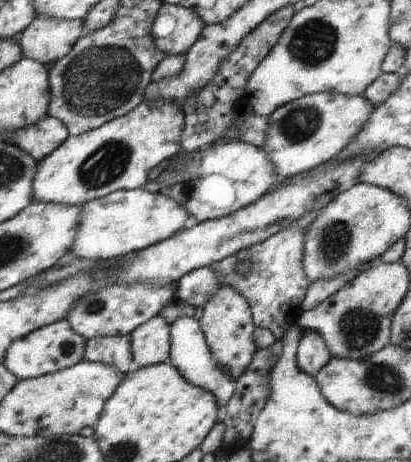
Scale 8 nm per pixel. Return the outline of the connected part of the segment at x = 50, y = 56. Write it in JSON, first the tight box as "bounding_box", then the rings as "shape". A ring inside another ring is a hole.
{"bounding_box":[18,18,86,66],"shape":[[[36,18],[18,35],[24,57],[47,66],[66,56],[72,45],[86,35],[82,19]]]}

